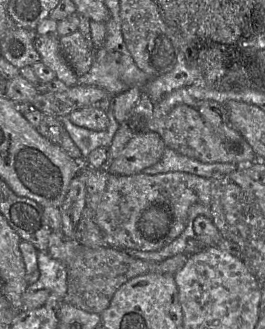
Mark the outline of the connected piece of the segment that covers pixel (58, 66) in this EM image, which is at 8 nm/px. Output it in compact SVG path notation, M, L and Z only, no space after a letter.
M36 35L34 47L40 55L40 61L55 73L58 80L68 88L77 84L78 76L65 60L57 35Z

